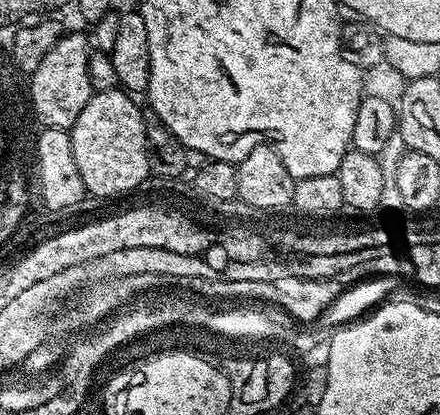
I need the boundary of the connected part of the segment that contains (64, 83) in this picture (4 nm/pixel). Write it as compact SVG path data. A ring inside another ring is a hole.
M65 32L50 47L50 52L42 63L38 63L38 71L31 74L31 103L37 122L51 129L71 130L72 125L82 115L82 107L92 98L94 92L90 79L90 63L88 55L90 41L80 33Z

